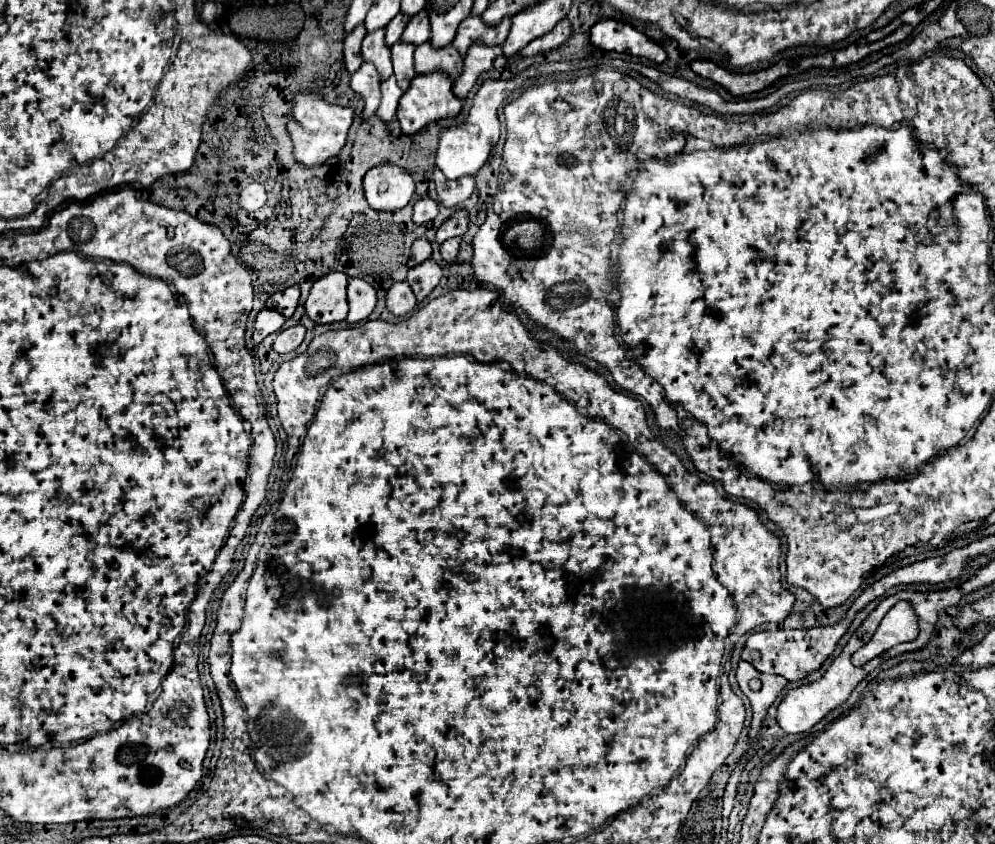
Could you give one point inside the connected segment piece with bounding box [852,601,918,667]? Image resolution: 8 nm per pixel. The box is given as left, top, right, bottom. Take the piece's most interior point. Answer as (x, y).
(900, 624)

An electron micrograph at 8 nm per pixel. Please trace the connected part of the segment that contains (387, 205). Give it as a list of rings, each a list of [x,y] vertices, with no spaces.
[[[398,165],[372,167],[364,177],[366,201],[378,211],[396,211],[408,205],[414,195],[412,175]]]

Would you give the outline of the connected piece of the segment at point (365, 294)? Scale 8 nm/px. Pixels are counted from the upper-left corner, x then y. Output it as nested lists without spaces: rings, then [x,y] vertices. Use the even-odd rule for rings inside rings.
[[[348,279],[348,303],[350,303],[350,313],[346,321],[360,323],[368,319],[368,315],[376,307],[376,289],[364,279]]]

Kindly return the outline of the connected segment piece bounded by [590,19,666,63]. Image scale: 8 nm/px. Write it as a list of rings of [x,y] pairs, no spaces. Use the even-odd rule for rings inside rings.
[[[618,19],[598,21],[598,25],[590,29],[590,41],[606,51],[628,51],[630,55],[644,57],[654,63],[666,61],[666,51],[656,41],[634,29],[630,23]]]

